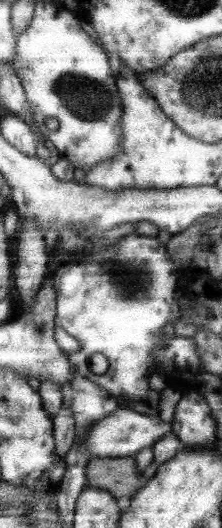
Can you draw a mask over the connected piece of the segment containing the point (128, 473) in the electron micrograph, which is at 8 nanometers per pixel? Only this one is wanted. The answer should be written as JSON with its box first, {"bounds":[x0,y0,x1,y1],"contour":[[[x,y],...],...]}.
{"bounds":[86,456,142,499],"contour":[[[135,456],[92,458],[86,466],[89,488],[109,492],[120,499],[132,496],[142,485],[142,473],[137,470]]]}

